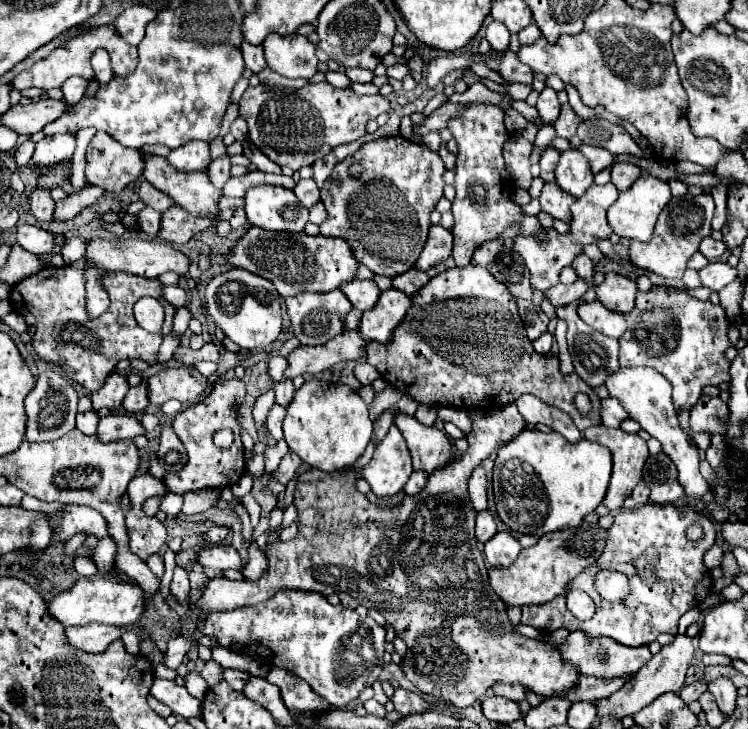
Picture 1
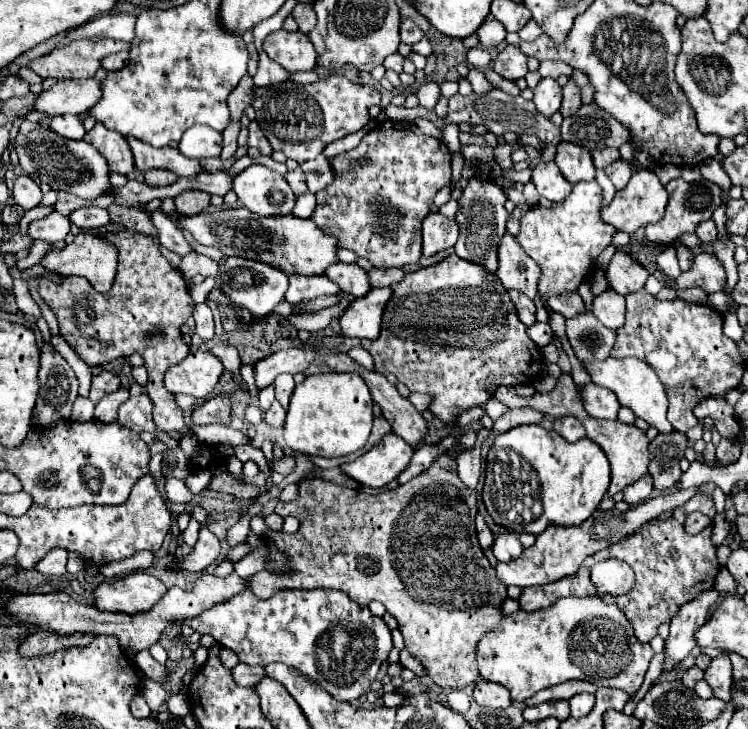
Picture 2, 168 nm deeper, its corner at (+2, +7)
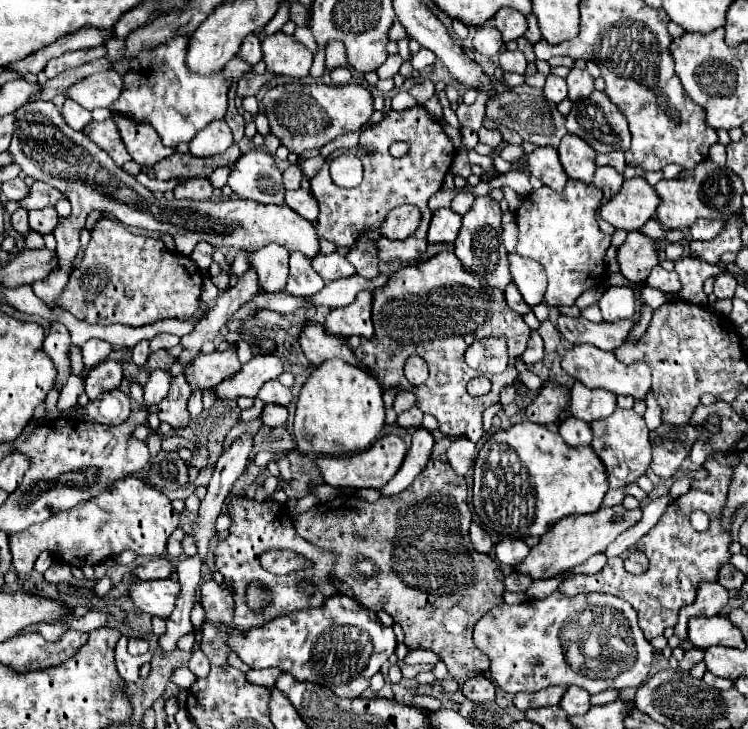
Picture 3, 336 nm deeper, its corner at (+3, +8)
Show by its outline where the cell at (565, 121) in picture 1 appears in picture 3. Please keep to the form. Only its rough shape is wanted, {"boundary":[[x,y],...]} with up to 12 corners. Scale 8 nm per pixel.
{"boundary":[[571,68],[567,76],[569,100],[587,98],[593,78],[587,70]]}

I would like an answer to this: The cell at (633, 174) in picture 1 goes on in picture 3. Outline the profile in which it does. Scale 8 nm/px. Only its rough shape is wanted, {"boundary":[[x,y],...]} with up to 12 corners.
{"boundary":[[609,166],[595,172],[593,184],[605,198],[621,190],[623,176]]}

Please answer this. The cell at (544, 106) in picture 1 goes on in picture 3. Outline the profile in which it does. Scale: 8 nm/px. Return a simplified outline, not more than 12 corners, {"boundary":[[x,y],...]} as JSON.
{"boundary":[[549,74],[543,86],[547,100],[559,104],[567,98],[563,78]]}

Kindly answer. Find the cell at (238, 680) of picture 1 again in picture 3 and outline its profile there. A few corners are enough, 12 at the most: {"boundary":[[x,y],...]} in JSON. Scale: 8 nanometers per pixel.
{"boundary":[[277,668],[249,670],[245,678],[251,684],[273,688]]}

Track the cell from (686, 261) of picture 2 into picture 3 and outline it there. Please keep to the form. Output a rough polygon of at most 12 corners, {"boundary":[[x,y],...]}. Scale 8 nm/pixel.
{"boundary":[[681,256],[675,272],[681,278],[679,298],[707,304],[703,282],[719,272],[715,264]]}

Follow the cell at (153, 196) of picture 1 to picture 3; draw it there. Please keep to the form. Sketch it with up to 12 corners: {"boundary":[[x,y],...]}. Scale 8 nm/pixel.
{"boundary":[[233,144],[225,154],[193,158],[175,152],[153,166],[157,180],[207,178],[239,158]]}

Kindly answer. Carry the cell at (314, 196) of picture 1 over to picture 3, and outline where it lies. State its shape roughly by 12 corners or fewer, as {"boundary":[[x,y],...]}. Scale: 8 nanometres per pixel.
{"boundary":[[289,166],[283,172],[283,184],[287,190],[301,186],[301,170]]}

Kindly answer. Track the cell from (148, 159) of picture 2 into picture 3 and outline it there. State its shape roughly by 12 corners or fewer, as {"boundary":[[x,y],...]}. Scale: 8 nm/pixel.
{"boundary":[[113,116],[127,152],[151,168],[175,152],[151,126]]}

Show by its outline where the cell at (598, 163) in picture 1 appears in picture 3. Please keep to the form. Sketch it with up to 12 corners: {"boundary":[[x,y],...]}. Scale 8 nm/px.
{"boundary":[[623,152],[597,154],[597,166],[623,172]]}

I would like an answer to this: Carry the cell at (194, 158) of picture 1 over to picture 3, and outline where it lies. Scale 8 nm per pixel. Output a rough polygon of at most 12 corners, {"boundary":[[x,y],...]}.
{"boundary":[[213,122],[189,142],[189,152],[207,158],[225,152],[231,128]]}

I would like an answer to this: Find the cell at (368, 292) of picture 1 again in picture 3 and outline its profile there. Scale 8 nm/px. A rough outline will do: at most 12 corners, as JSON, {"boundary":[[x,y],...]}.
{"boundary":[[317,254],[313,268],[325,282],[355,276],[345,256]]}

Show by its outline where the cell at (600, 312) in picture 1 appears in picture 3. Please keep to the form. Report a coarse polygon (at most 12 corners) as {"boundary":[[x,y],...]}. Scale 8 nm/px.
{"boundary":[[611,286],[599,300],[603,320],[635,316],[629,286]]}

